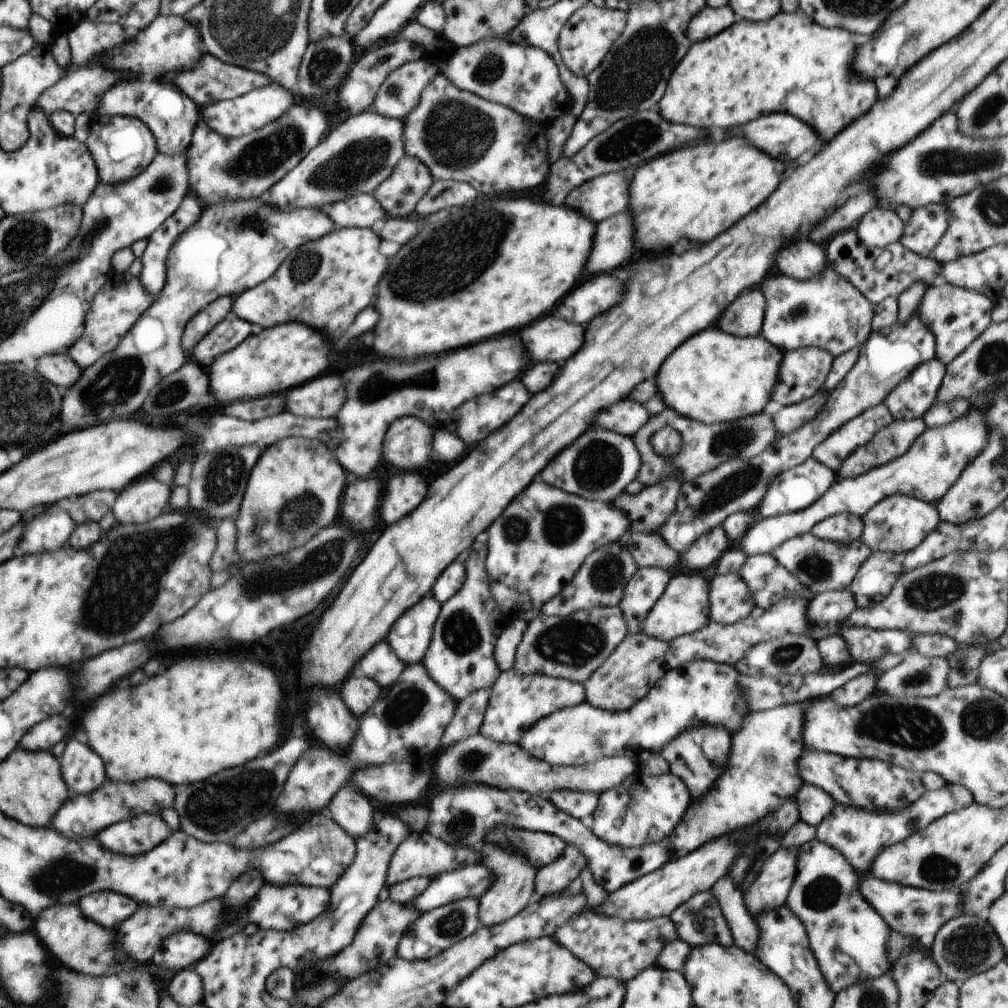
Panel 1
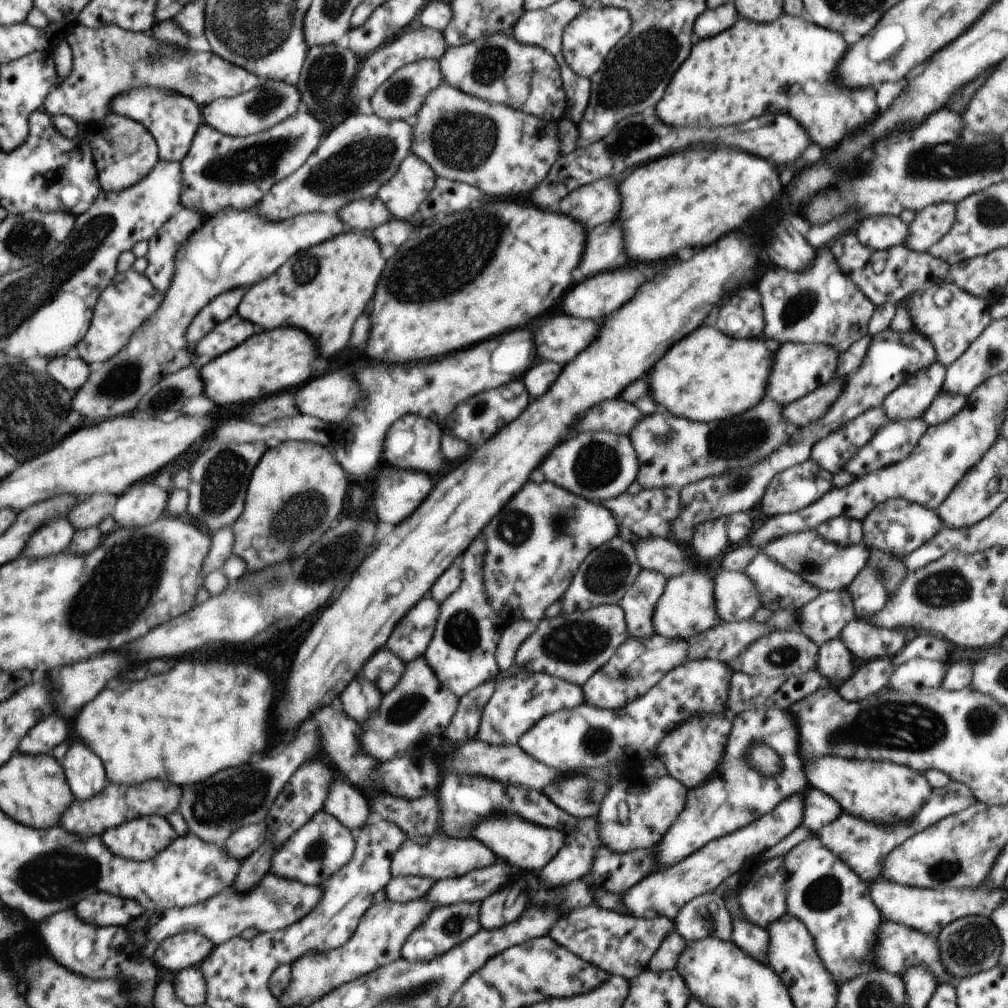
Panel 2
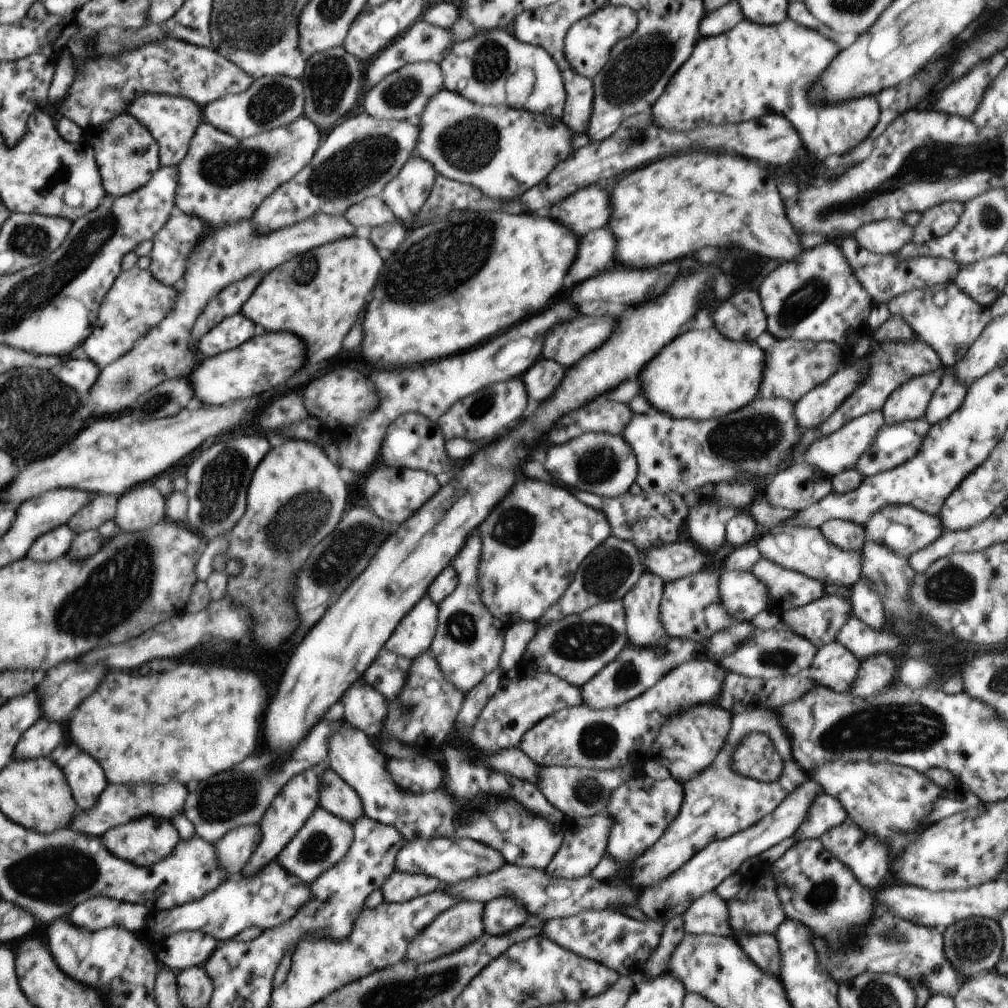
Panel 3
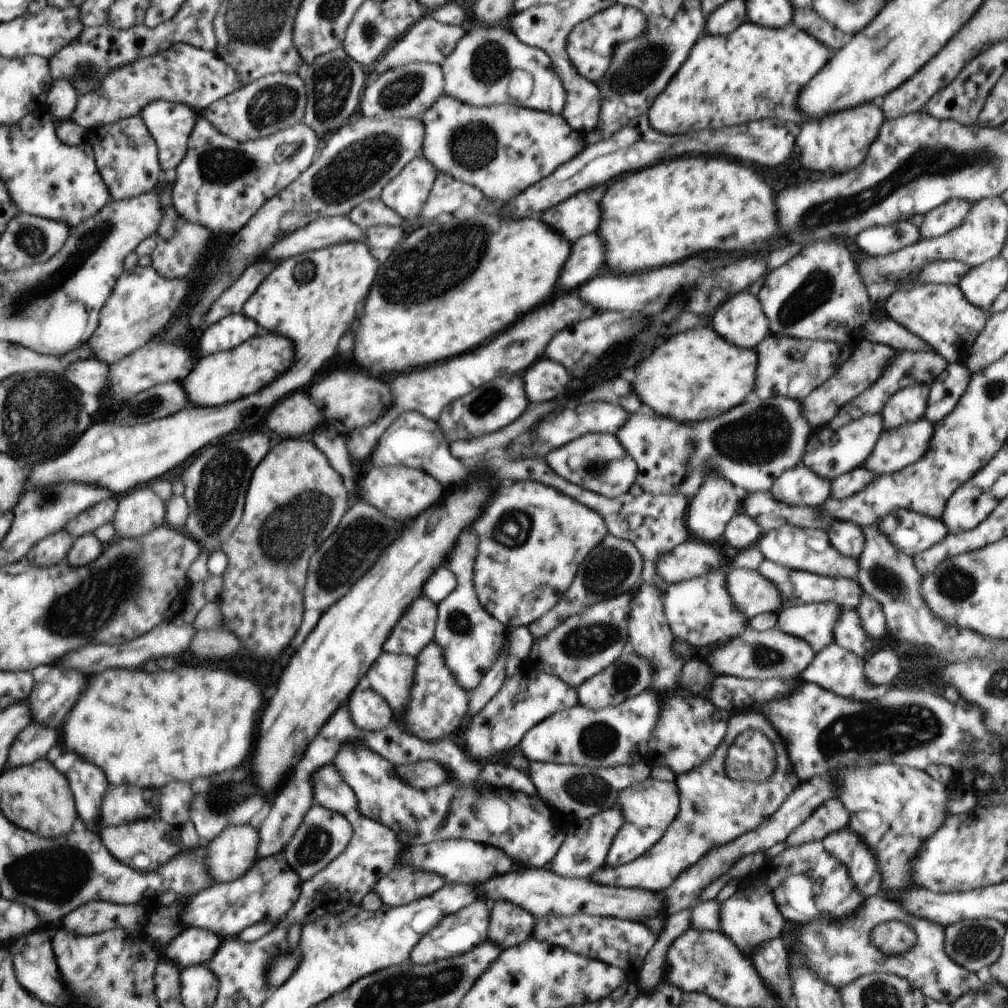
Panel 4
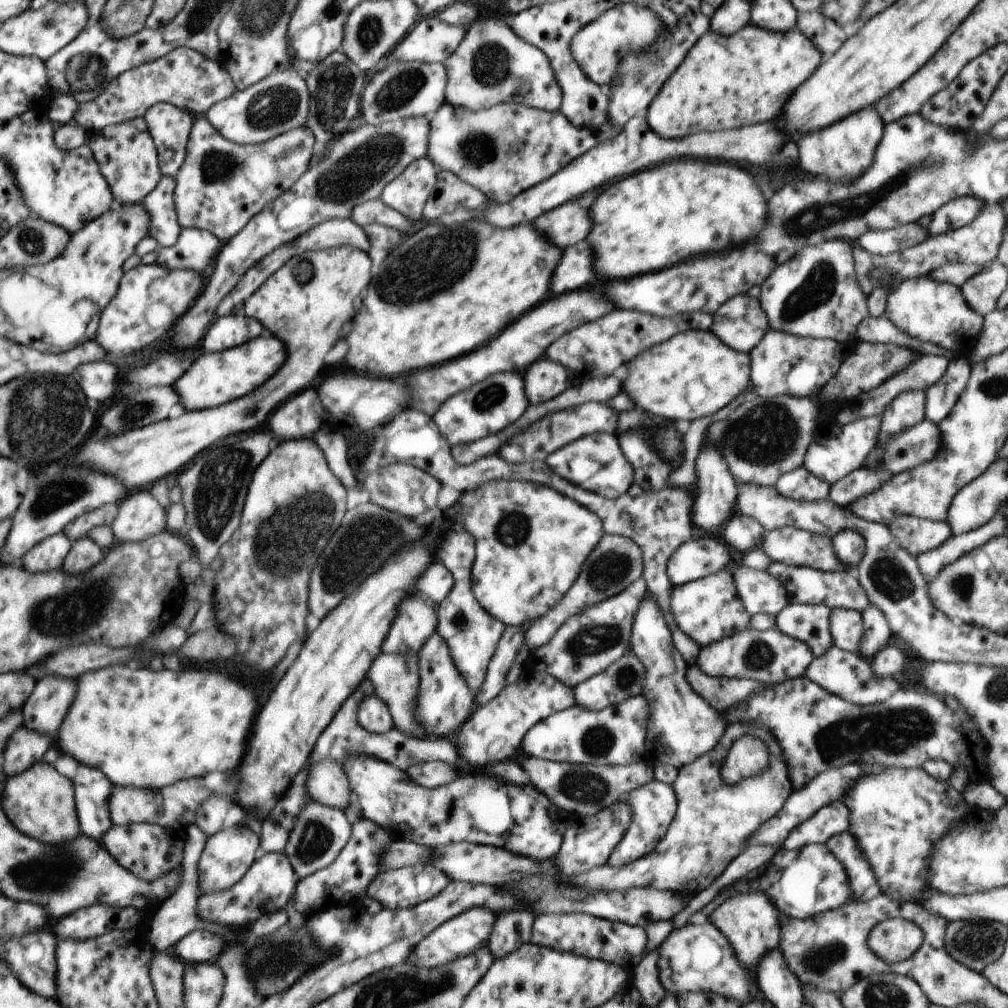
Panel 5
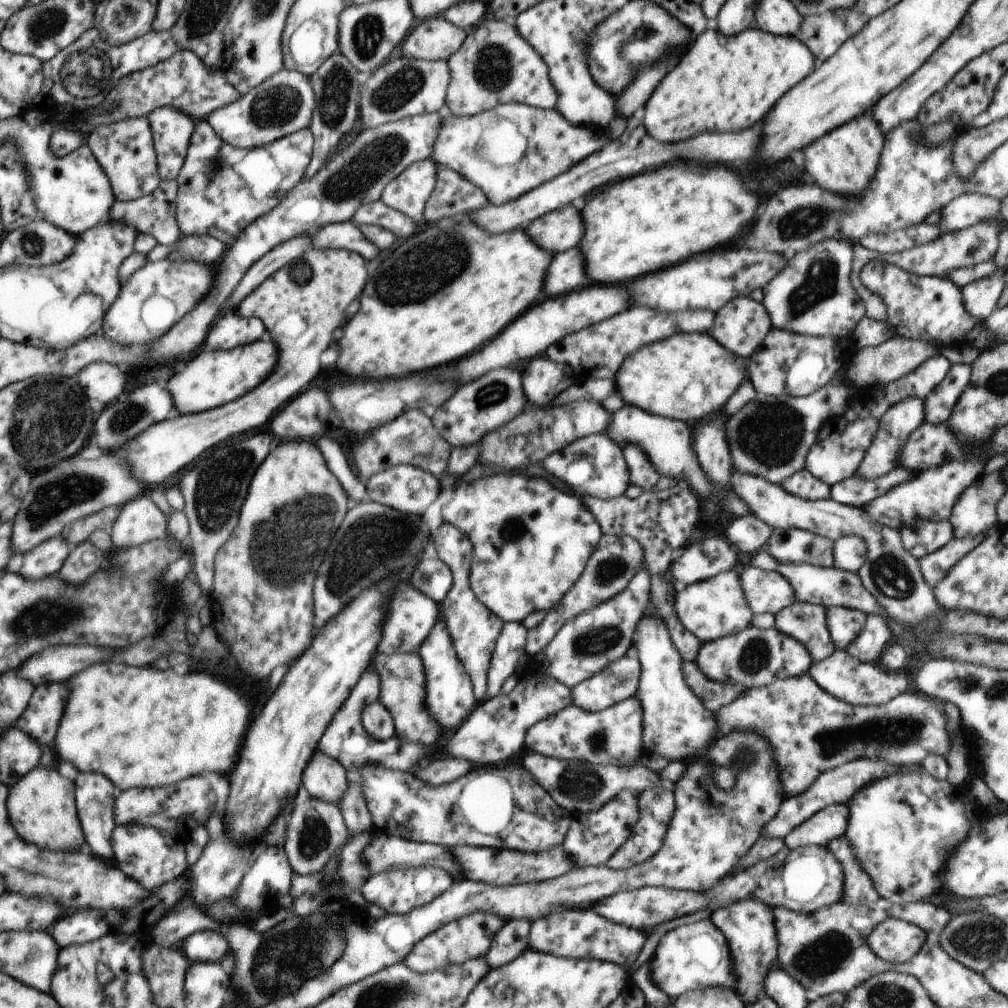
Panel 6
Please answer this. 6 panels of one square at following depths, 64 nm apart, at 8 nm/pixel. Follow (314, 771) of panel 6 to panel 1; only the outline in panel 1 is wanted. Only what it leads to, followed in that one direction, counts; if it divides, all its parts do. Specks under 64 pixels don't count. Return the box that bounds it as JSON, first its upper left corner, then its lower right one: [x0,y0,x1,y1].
[326,786,375,842]

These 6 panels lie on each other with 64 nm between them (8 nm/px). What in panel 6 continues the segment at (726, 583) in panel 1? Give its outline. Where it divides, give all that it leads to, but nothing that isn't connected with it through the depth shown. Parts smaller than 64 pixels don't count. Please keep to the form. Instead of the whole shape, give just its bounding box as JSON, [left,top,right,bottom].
[739,565,796,615]

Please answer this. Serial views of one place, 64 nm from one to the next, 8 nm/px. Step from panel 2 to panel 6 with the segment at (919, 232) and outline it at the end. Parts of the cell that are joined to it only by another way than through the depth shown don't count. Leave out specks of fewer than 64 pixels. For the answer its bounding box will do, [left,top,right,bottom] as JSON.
[937,193,1002,233]

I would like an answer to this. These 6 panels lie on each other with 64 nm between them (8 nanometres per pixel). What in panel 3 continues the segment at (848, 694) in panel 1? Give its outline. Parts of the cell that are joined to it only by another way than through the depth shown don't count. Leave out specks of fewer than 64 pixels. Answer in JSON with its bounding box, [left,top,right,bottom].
[849,654,898,699]

